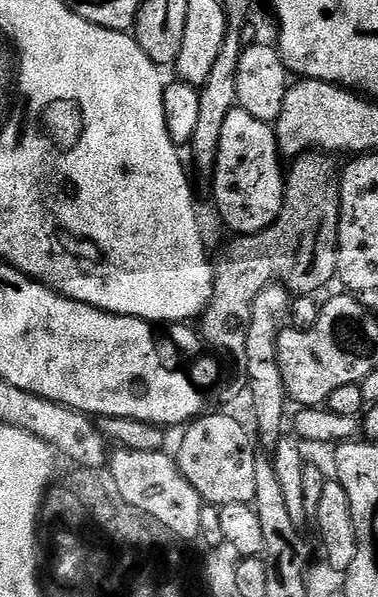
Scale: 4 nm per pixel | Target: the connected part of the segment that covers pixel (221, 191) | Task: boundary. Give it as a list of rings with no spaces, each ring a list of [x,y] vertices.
[[[235,107],[225,118],[225,126],[221,129],[221,146],[217,150],[215,163],[215,208],[219,216],[232,228],[232,233],[251,236],[254,232],[265,230],[273,224],[283,209],[283,186],[285,183],[285,168],[281,163],[278,140],[274,127],[261,118],[253,118],[240,107]]]

